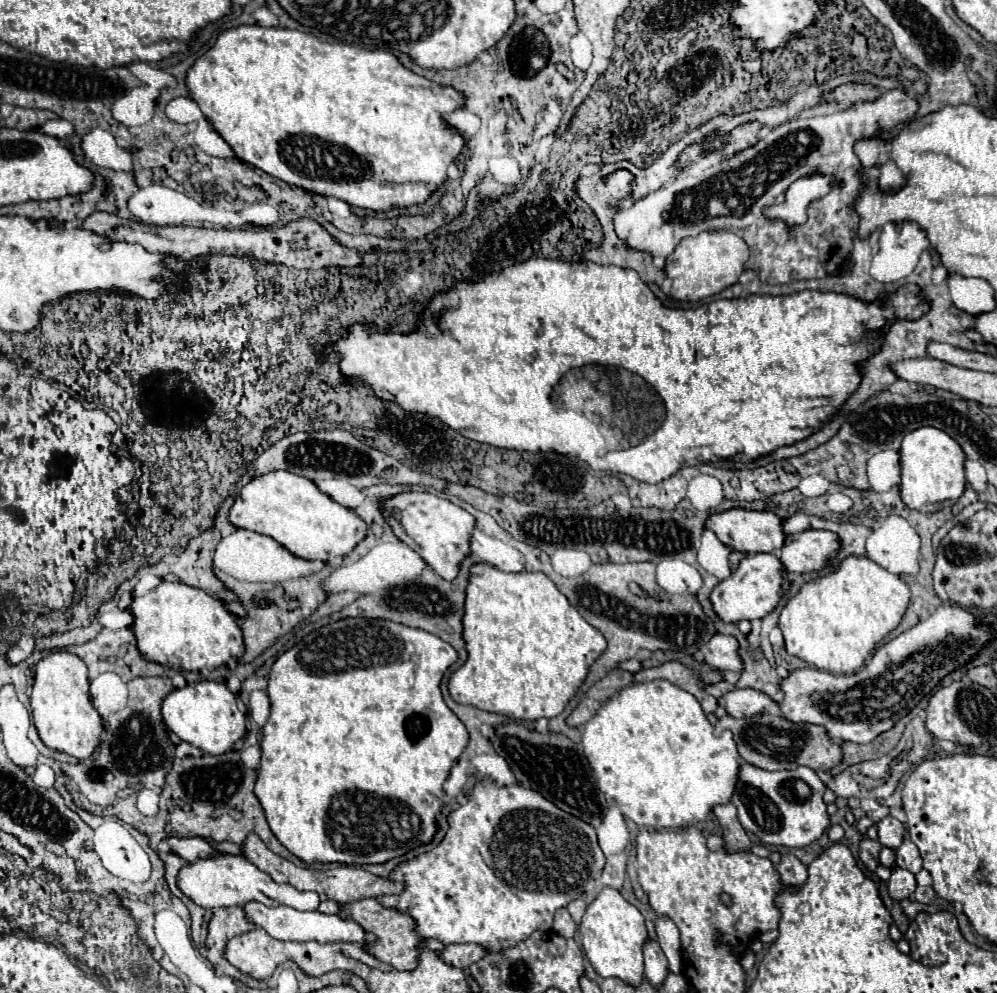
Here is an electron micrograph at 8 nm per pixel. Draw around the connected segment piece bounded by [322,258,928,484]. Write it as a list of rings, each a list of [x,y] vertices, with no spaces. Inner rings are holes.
[[[528,258],[500,272],[492,272],[492,276],[486,276],[480,282],[462,280],[460,284],[456,284],[456,288],[450,288],[448,292],[438,292],[428,302],[428,312],[420,316],[420,320],[424,320],[424,328],[416,328],[416,332],[402,334],[402,332],[394,332],[392,328],[388,328],[388,332],[384,330],[372,332],[372,328],[360,328],[360,324],[356,324],[356,328],[348,328],[348,336],[342,336],[336,344],[326,344],[322,358],[326,360],[330,354],[338,354],[340,372],[348,376],[348,380],[352,380],[354,384],[370,386],[372,392],[380,400],[396,402],[406,412],[416,410],[420,414],[436,416],[444,424],[448,424],[452,430],[460,432],[462,436],[470,440],[498,446],[498,448],[526,450],[531,453],[554,450],[564,456],[586,460],[594,470],[612,470],[612,472],[628,474],[640,482],[658,484],[660,480],[676,474],[684,466],[696,466],[696,462],[708,462],[714,458],[734,458],[734,456],[736,460],[750,462],[750,460],[756,460],[758,456],[770,454],[772,450],[780,446],[796,444],[808,438],[812,432],[818,430],[822,422],[826,422],[826,418],[832,418],[832,414],[846,402],[850,392],[858,386],[860,382],[858,364],[878,350],[880,336],[884,328],[894,320],[894,316],[916,320],[926,310],[928,310],[928,304],[920,298],[920,288],[914,284],[906,284],[904,288],[894,292],[890,300],[886,300],[884,306],[866,304],[862,300],[856,300],[844,294],[836,294],[836,292],[802,290],[790,296],[748,296],[748,298],[738,298],[738,300],[714,300],[712,304],[704,304],[704,306],[688,308],[688,310],[670,310],[660,304],[660,300],[650,292],[650,288],[632,270],[624,270],[616,266],[598,266],[594,262],[574,264],[574,262],[550,260],[550,258]]]

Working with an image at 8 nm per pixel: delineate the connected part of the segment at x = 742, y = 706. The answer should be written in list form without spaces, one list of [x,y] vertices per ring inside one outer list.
[[[734,688],[734,690],[730,690],[718,698],[718,704],[722,708],[726,708],[726,712],[732,718],[746,718],[746,716],[762,714],[764,708],[772,702],[774,700],[770,696],[766,696],[764,692],[752,690],[752,688],[744,688],[744,690]]]

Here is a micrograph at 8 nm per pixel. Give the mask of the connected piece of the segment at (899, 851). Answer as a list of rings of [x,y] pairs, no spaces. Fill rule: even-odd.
[[[906,838],[900,848],[896,848],[896,866],[904,868],[904,870],[910,870],[912,874],[922,870],[920,852],[918,852],[916,844],[910,838]]]

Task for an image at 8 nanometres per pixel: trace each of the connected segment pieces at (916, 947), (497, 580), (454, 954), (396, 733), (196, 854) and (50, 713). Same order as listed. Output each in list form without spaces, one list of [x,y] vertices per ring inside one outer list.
[[[936,912],[936,914],[918,914],[910,928],[906,930],[904,938],[910,944],[910,956],[924,966],[937,966],[940,964],[966,964],[968,962],[980,962],[981,948],[964,940],[964,936],[958,930],[956,916],[952,912]]]
[[[472,564],[462,616],[462,638],[468,660],[450,674],[448,692],[454,702],[510,716],[514,720],[536,720],[558,716],[582,686],[590,664],[604,652],[606,640],[590,626],[556,584],[542,572],[500,572],[490,564]]]
[[[448,944],[448,946],[444,946],[444,950],[438,956],[446,964],[452,964],[460,970],[466,970],[470,964],[484,958],[486,950],[478,944]]]
[[[344,618],[332,624],[326,624],[308,636],[304,636],[298,644],[286,650],[274,662],[268,680],[268,696],[270,696],[270,716],[262,728],[262,758],[258,768],[258,780],[254,786],[254,794],[260,800],[270,830],[286,846],[294,856],[304,860],[306,864],[312,862],[338,862],[338,864],[380,864],[390,858],[402,856],[408,850],[428,844],[436,832],[436,814],[442,808],[442,782],[446,780],[452,764],[458,760],[462,750],[468,744],[468,732],[464,724],[452,714],[452,710],[444,704],[440,694],[440,680],[442,674],[450,664],[458,658],[456,650],[440,640],[438,636],[416,630],[398,622],[390,620],[370,620],[370,618]]]
[[[166,836],[164,842],[170,846],[170,850],[174,854],[178,854],[180,858],[194,862],[198,858],[206,858],[210,854],[214,854],[216,850],[212,846],[208,846],[208,842],[204,842],[202,838],[178,838],[178,836]]]
[[[50,652],[32,666],[34,684],[30,694],[32,720],[40,740],[58,752],[66,752],[78,760],[88,758],[100,744],[102,718],[94,710],[88,694],[86,664],[72,652]]]

